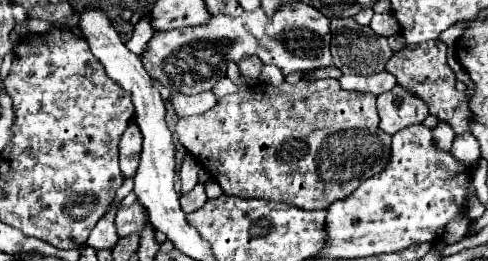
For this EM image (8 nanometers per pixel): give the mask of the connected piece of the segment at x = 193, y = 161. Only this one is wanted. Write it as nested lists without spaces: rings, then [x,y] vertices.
[[[186,155],[182,161],[182,167],[180,167],[180,179],[182,179],[180,196],[188,193],[198,183],[198,169],[200,169],[198,159],[192,155]]]

